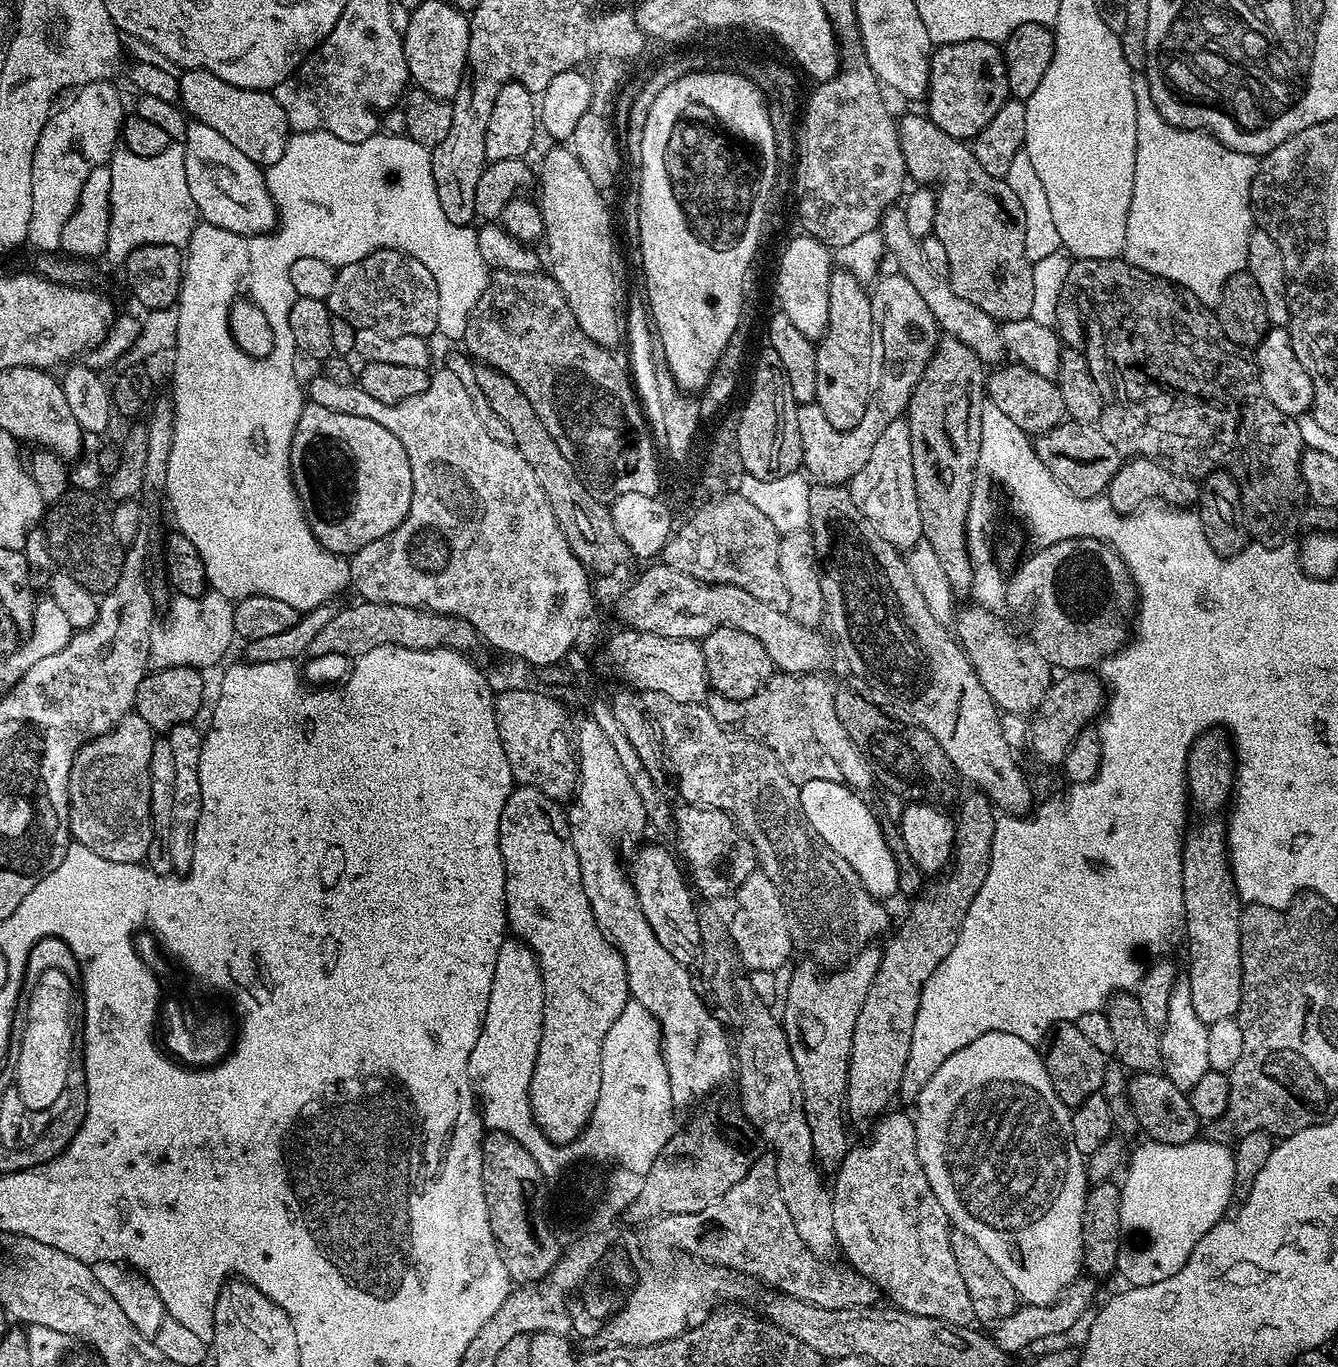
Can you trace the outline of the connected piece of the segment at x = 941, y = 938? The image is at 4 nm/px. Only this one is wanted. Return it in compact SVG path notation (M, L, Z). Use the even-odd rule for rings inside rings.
M973 793L965 800L960 816L956 818L953 872L950 878L947 882L938 882L924 889L913 904L911 914L901 926L899 923L897 932L885 943L883 958L868 998L870 1018L912 1018L916 998L921 998L926 980L933 976L934 970L954 948L962 922L986 880L996 818L992 816L994 808L985 794Z

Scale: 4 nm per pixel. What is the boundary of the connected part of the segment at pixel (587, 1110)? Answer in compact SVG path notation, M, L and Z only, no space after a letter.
M598 1068L534 1069L531 1074L531 1084L528 1086L532 1118L552 1144L560 1148L571 1145L580 1135L578 1128L584 1128L588 1124L599 1091Z

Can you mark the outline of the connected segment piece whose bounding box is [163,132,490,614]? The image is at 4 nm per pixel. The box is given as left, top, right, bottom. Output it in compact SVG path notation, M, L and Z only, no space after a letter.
M297 132L291 137L278 162L267 165L266 179L268 193L276 204L278 223L271 232L263 236L243 236L234 234L230 230L222 230L213 224L197 223L196 229L186 245L184 258L184 281L180 287L180 298L176 301L174 309L177 312L178 328L177 340L174 347L176 365L172 368L172 449L168 455L168 469L163 491L168 492L168 504L172 507L172 516L176 519L175 527L190 542L194 542L194 550L202 558L206 566L206 578L211 591L224 595L231 602L242 599L244 596L269 596L287 602L302 614L314 610L318 606L329 603L340 591L350 584L350 564L343 556L336 556L327 552L316 540L312 527L308 524L307 515L302 507L301 497L296 496L296 488L292 485L292 472L294 466L290 462L292 453L292 435L296 429L298 418L302 414L306 403L302 384L296 381L296 359L298 353L294 334L290 334L290 306L297 295L290 282L290 266L298 258L318 258L333 266L341 266L358 262L366 258L371 252L381 248L395 248L407 252L409 255L425 264L437 282L440 291L440 305L438 306L438 332L448 340L463 341L466 334L466 322L469 314L474 310L482 290L488 284L490 269L478 250L476 241L477 229L463 224L452 224L450 218L442 210L436 193L436 183L432 173L432 153L414 142L407 134L400 136L384 136L377 134L366 138L362 142L342 142L342 138L334 138L329 132Z

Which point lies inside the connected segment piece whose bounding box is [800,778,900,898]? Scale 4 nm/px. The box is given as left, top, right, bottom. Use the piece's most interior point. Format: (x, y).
(844, 822)

